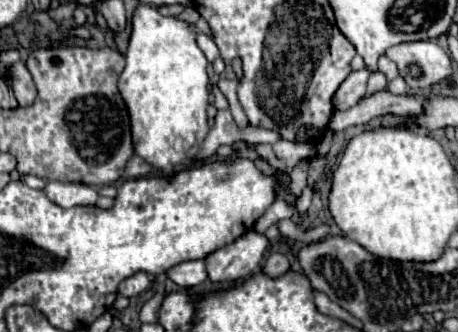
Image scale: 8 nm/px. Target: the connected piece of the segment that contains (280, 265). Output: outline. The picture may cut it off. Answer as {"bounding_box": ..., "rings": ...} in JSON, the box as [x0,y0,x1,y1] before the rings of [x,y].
{"bounding_box":[262,254,290,278],"rings":[[[272,254],[272,256],[266,260],[264,268],[262,268],[262,272],[264,272],[266,276],[270,276],[270,278],[280,278],[280,276],[284,276],[288,270],[290,270],[290,264],[288,264],[288,258],[286,258],[284,254]]]}

